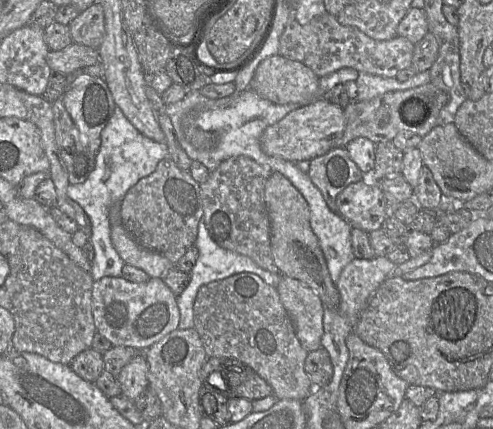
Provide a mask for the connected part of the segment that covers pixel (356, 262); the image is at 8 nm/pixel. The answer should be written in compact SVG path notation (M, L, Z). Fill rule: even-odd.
M376 256L372 259L354 258L342 270L339 279L335 283L340 295L340 302L337 308L324 308L323 312L323 335L321 347L327 350L333 366L333 375L330 382L323 387L331 394L338 396L339 384L347 364L349 352L346 346L346 337L353 332L354 326L369 300L378 287L388 278L402 276L399 273L397 264L391 262L386 256Z

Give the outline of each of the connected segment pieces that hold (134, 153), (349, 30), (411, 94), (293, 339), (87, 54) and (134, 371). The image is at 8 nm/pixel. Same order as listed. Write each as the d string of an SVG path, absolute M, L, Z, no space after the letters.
M116 105L114 112L101 132L101 145L96 154L96 164L85 182L69 184L68 196L77 202L88 215L92 231L89 240L95 250L91 261L91 274L94 281L103 277L122 276L125 262L120 257L111 241L110 209L122 200L128 190L140 179L153 173L160 160L169 156L166 143L156 142L140 133Z
M326 12L306 25L300 25L292 16L280 36L278 54L303 63L319 78L346 67L371 75L396 78L399 71L411 67L414 45L401 36L385 41L374 40L355 27L341 25L336 16Z
M431 82L407 90L387 92L371 100L352 100L344 108L345 130L337 147L346 147L358 137L367 138L375 144L391 141L401 131L413 132L423 137L437 125L439 112L447 103L448 94Z
M241 272L202 285L193 304L194 328L198 332L208 357L235 358L248 365L273 389L277 399L304 401L314 389L304 362L307 351L296 336L294 324L280 301L277 288L251 272Z
M74 42L62 50L49 51L46 57L50 70L63 75L71 75L76 70L94 65L98 61L97 49Z
M144 352L136 355L120 371L118 382L121 386L122 395L135 401L149 387L148 362Z

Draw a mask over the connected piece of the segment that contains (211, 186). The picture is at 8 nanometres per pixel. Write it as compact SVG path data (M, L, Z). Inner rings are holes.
M246 156L224 160L200 185L203 219L210 237L222 248L251 258L258 266L280 273L274 263L270 242L270 220L264 190L272 171Z

